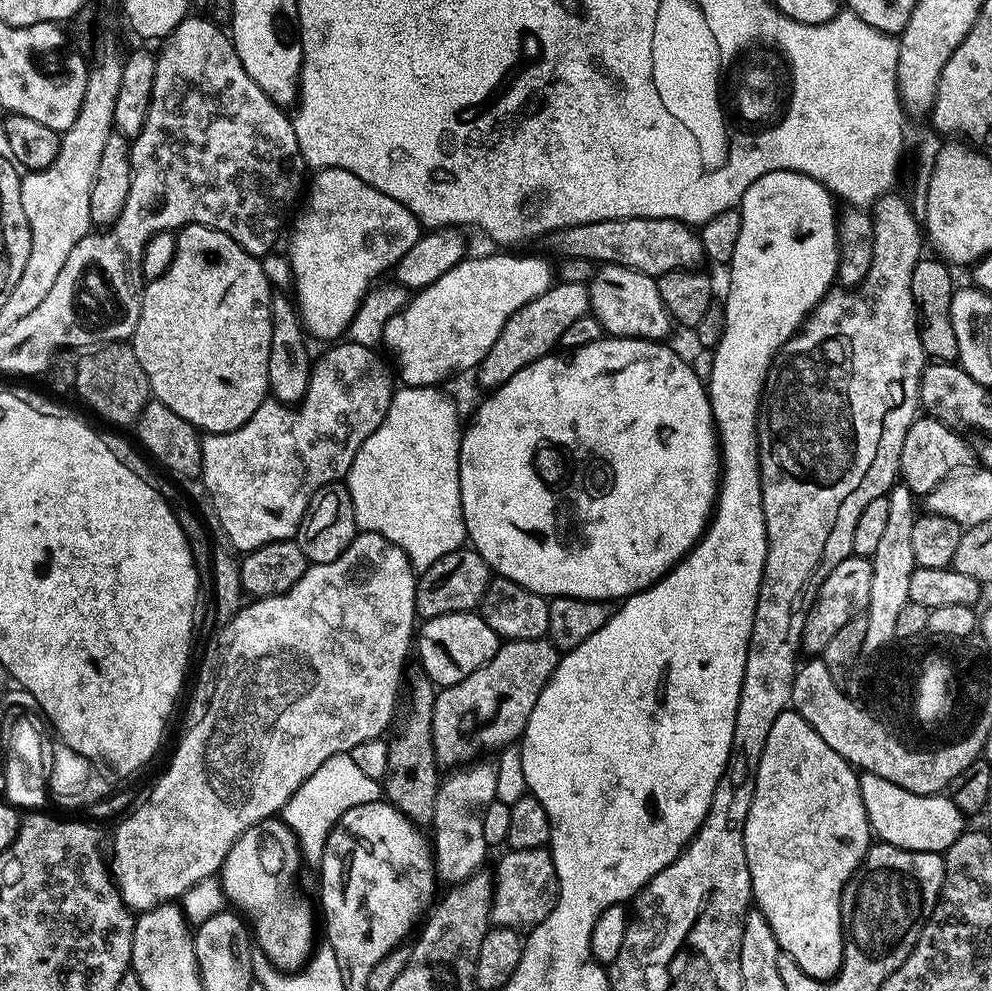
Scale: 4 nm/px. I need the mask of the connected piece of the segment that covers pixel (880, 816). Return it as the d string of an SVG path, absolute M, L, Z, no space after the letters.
M863 772L859 775L859 793L862 794L863 806L866 808L868 824L873 833L886 844L898 846L900 849L914 850L915 852L939 852L944 853L966 830L966 817L956 806L951 797L944 794L918 795L913 791L905 790L886 778L880 778L876 774Z

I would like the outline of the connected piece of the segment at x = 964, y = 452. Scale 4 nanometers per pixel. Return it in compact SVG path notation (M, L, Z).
M924 414L914 421L906 430L906 440L902 442L900 455L899 479L905 484L913 496L923 498L934 486L938 486L953 472L959 472L974 460L973 447L963 440L957 429L949 428L933 416Z

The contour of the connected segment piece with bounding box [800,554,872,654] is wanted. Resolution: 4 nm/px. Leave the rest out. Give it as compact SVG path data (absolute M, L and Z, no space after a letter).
M855 554L847 556L845 560L838 562L838 566L834 566L834 570L830 570L826 582L822 582L818 590L816 601L812 603L804 623L800 642L805 653L822 654L830 638L834 638L834 634L838 634L838 630L842 630L842 626L846 626L850 618L861 615L867 609L870 602L871 577L872 562L867 556Z

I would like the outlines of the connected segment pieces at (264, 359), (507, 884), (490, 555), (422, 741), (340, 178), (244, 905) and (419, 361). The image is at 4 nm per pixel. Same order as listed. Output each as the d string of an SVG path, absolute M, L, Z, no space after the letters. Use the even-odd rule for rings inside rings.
M188 224L176 232L174 262L158 278L147 281L140 298L141 314L130 343L148 379L151 395L201 433L238 430L269 399L270 306L274 295L263 263L234 238L210 226Z
M547 847L535 848L534 850L518 850L513 852L511 850L505 851L505 856L501 858L496 864L496 870L494 869L495 884L493 886L493 908L491 923L495 927L513 928L515 930L531 930L540 924L546 918L546 914L550 914L550 910L556 904L556 894L558 891L558 885L556 883L556 867L552 861L551 851Z
M614 336L611 338L601 338L598 342L587 344L581 348L571 349L567 353L568 357L549 354L543 356L541 360L528 364L514 378L510 378L505 384L495 389L480 404L480 409L476 412L476 417L472 420L472 425L463 429L460 438L460 493L462 494L462 514L464 515L464 530L471 547L475 548L477 554L488 563L489 569L497 576L504 576L507 580L518 582L518 586L526 586L526 590L536 592L538 595L551 598L554 596L573 596L583 600L611 600L613 602L623 601L635 592L641 592L644 588L649 588L657 580L661 580L671 568L678 563L690 551L694 545L700 541L714 512L714 505L718 495L718 481L722 471L722 457L718 451L718 437L716 426L712 423L712 407L708 401L708 390L705 381L699 380L694 374L691 363L687 359L683 360L672 348L667 348L667 343L659 340L635 340L632 336Z
M418 662L406 670L406 710L399 717L400 728L396 738L388 745L388 770L384 779L384 796L404 816L410 817L417 827L429 827L434 818L434 808L439 803L437 790L440 765L434 754L433 714L437 689Z
M321 168L311 177L303 197L304 209L295 213L292 224L292 241L288 244L286 255L292 263L292 279L296 288L295 303L298 305L304 327L313 337L320 340L335 341L348 331L355 312L369 289L379 281L384 271L395 269L396 263L418 242L422 235L422 225L402 202L394 202L374 186L362 182L350 170L341 168Z
M273 818L250 826L234 842L218 873L227 903L246 917L255 947L281 972L303 968L317 943L317 917L316 920L312 917L311 906L296 893L300 864L302 857L296 835L284 825L283 819Z
M540 256L461 258L438 282L419 289L385 324L382 344L388 347L387 355L396 359L399 383L409 388L431 388L443 385L443 380L455 372L475 369L490 346L498 342L508 319L553 283L553 265L551 268Z

